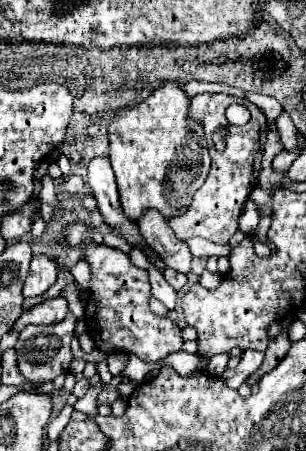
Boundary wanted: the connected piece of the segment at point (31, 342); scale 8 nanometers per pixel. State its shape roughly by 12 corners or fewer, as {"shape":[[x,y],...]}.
{"shape":[[72,313],[56,325],[28,325],[16,343],[28,381],[68,373]]}

